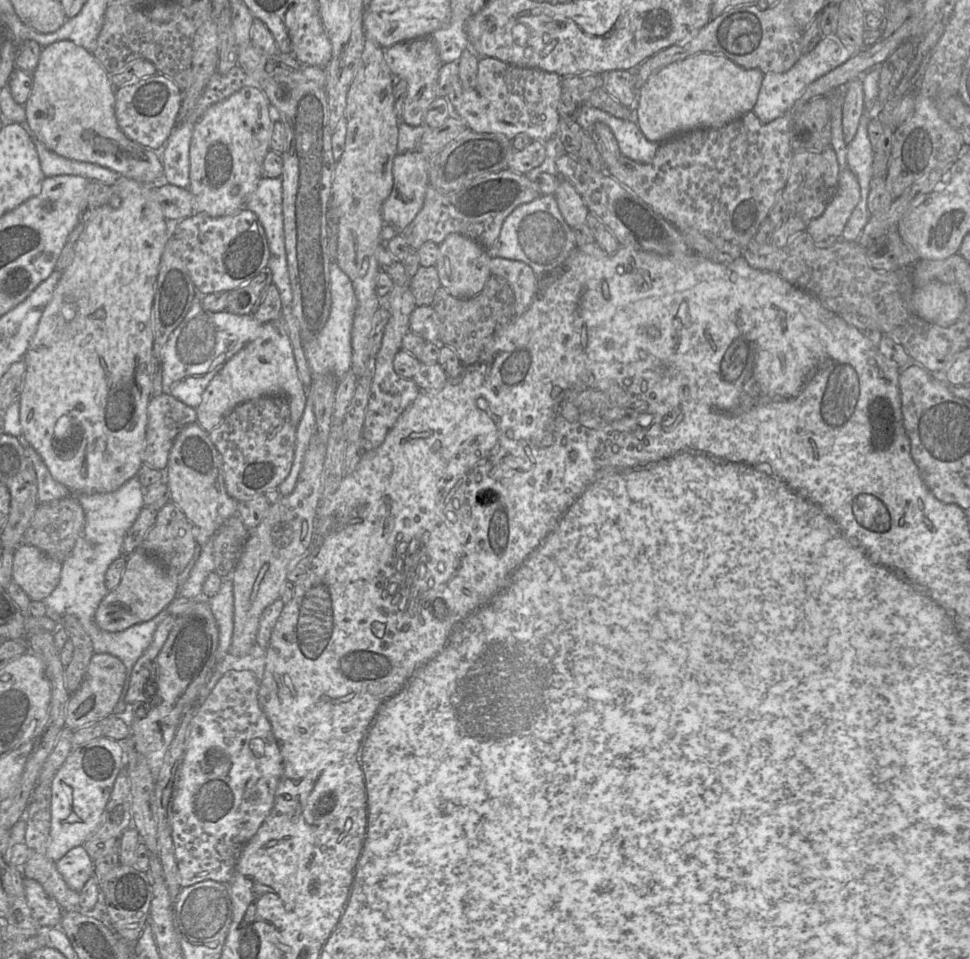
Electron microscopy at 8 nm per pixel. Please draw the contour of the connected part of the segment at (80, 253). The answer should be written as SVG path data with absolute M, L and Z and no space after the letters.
M120 176L119 179L111 186L114 196L118 196L121 200L120 206L114 208L110 203L104 204L97 209L95 209L90 215L89 220L79 236L79 239L76 243L76 248L74 252L74 258L69 267L63 271L62 276L54 290L53 297L47 307L44 310L44 313L39 321L38 328L30 342L28 350L24 356L26 363L26 372L24 374L24 385L22 392L20 394L20 423L22 426L22 439L24 443L33 447L37 453L41 456L48 470L50 471L52 477L57 482L65 485L72 493L108 493L113 492L119 489L123 484L125 484L129 479L137 475L140 467L144 463L143 454L145 449L145 440L146 440L146 427L148 420L148 404L152 397L152 379L153 379L153 343L154 343L154 333L153 333L153 316L152 316L152 307L154 302L155 294L155 285L159 270L159 264L161 255L171 236L171 228L168 228L166 224L166 219L163 215L161 206L156 202L150 199L150 187L155 187L156 185L144 185L136 180Z

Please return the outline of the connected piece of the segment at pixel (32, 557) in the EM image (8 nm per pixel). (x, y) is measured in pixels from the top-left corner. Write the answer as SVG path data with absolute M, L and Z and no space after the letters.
M21 544L14 552L12 581L17 583L31 601L43 601L60 581L62 563L39 548Z

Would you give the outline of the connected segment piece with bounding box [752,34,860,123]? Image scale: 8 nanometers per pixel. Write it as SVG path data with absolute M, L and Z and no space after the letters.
M835 34L823 37L809 53L802 55L788 71L784 73L769 72L764 74L752 112L754 112L762 123L768 123L781 117L792 108L808 85L845 63L858 51L860 50L845 46Z

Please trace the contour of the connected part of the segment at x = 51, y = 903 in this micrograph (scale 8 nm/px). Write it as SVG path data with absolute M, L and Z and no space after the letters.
M24 878L23 885L29 908L42 928L59 927L63 910L34 879Z

